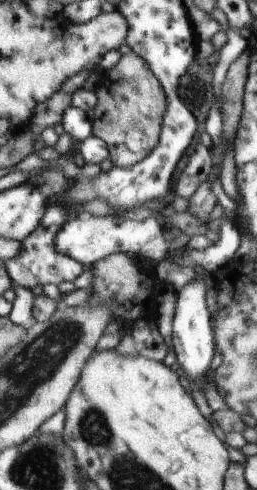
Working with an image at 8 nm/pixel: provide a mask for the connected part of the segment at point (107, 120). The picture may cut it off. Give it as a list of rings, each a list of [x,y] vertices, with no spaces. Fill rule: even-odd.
[[[131,52],[124,54],[121,60],[107,71],[105,82],[101,82],[105,87],[97,91],[97,106],[89,116],[94,126],[92,134],[107,142],[110,159],[124,169],[133,168],[137,163],[145,160],[158,143],[157,138],[160,138],[165,96],[160,81],[155,80],[155,77],[148,61],[141,58],[141,55]],[[135,136],[139,136],[143,142],[141,144],[133,142],[131,148],[129,140],[139,140]]]

